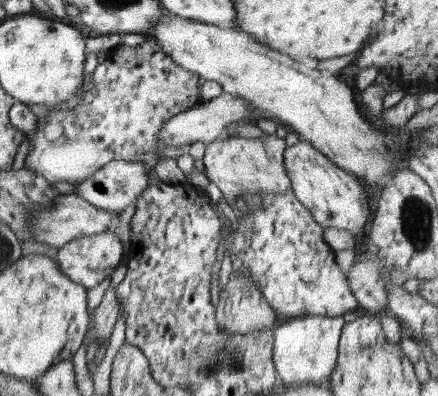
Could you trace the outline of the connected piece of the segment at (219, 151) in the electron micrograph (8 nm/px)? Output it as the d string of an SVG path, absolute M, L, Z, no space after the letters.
M276 135L261 138L220 137L206 144L204 155L205 176L216 184L228 204L237 208L242 204L245 192L255 194L282 193L291 189L290 179L284 168L286 140Z

